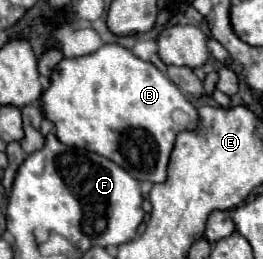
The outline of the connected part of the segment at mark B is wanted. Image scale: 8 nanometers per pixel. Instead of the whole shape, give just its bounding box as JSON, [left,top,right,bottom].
[42,43,198,183]

